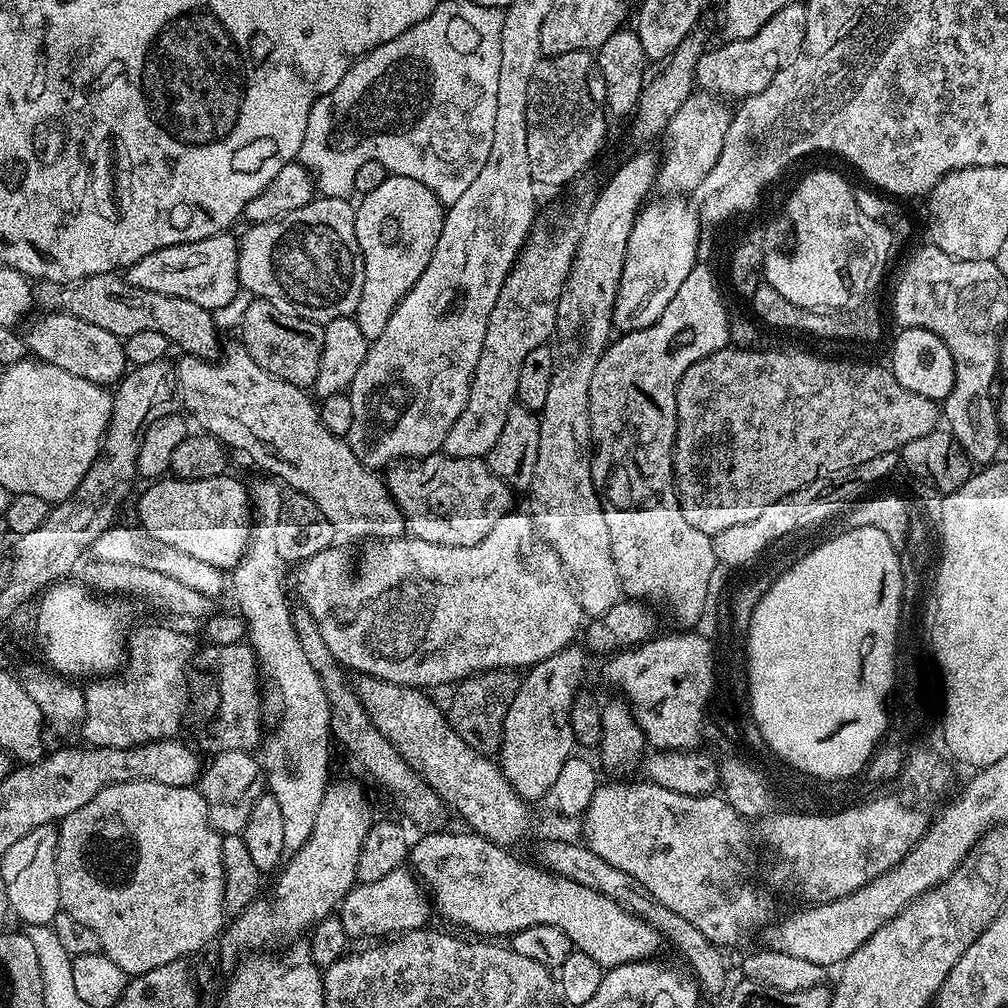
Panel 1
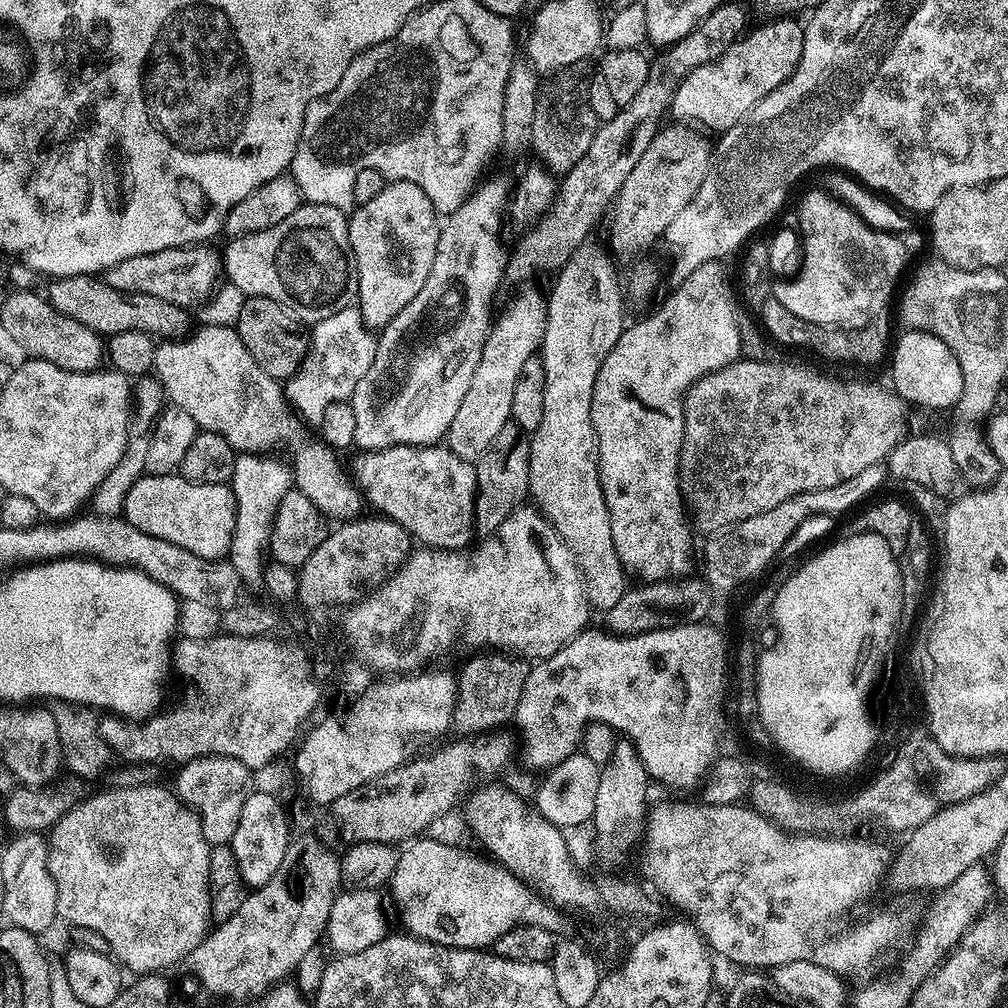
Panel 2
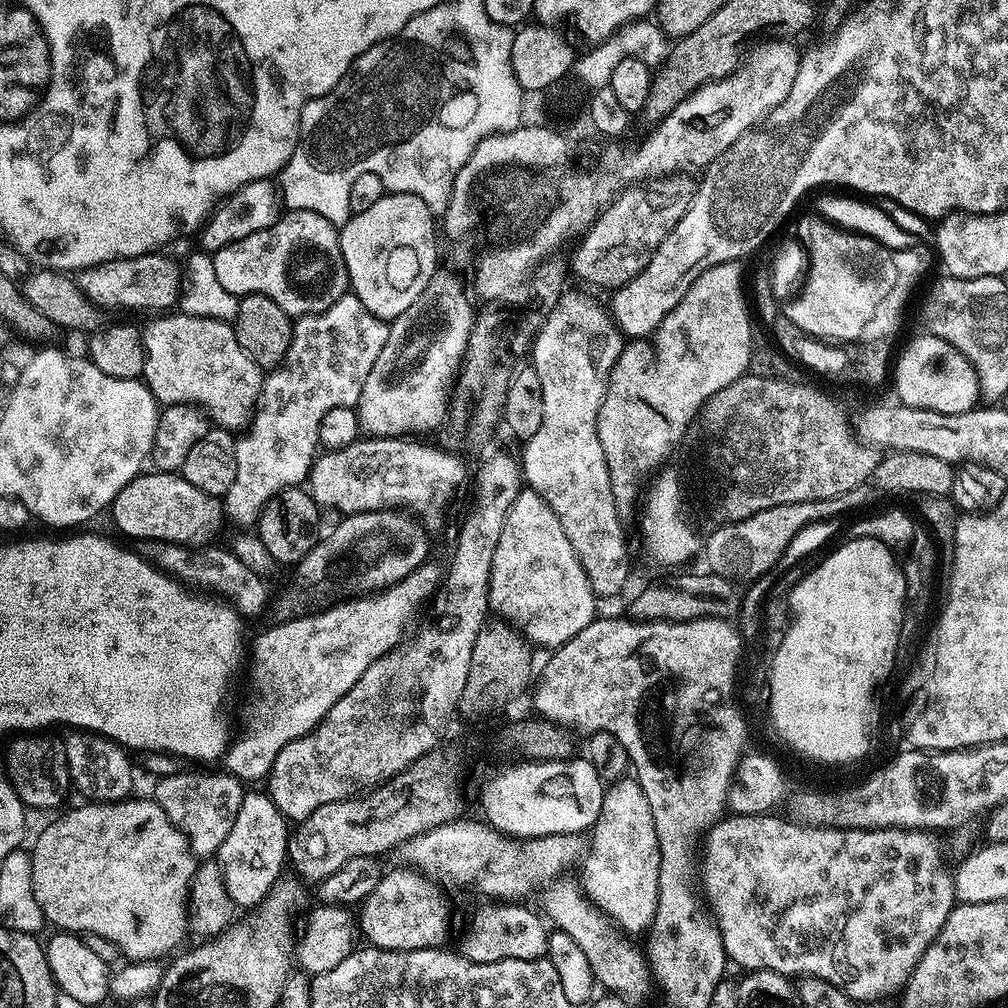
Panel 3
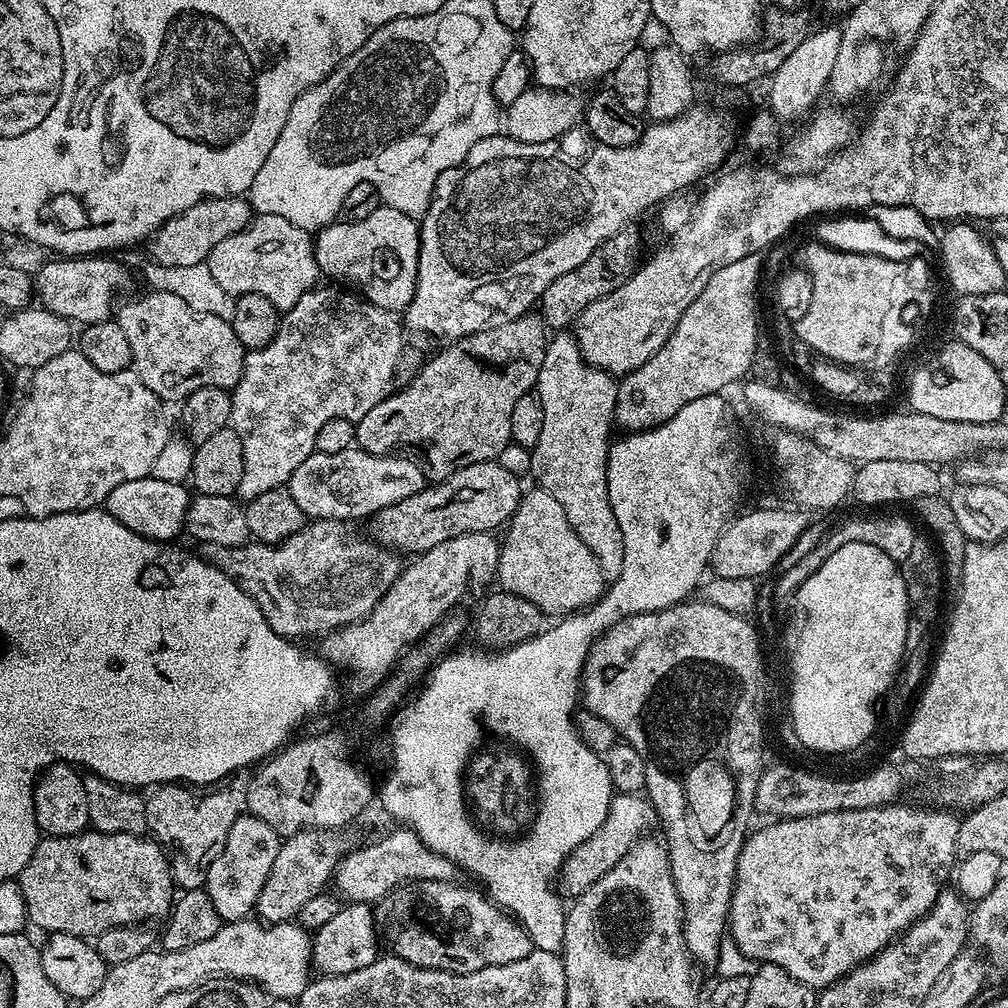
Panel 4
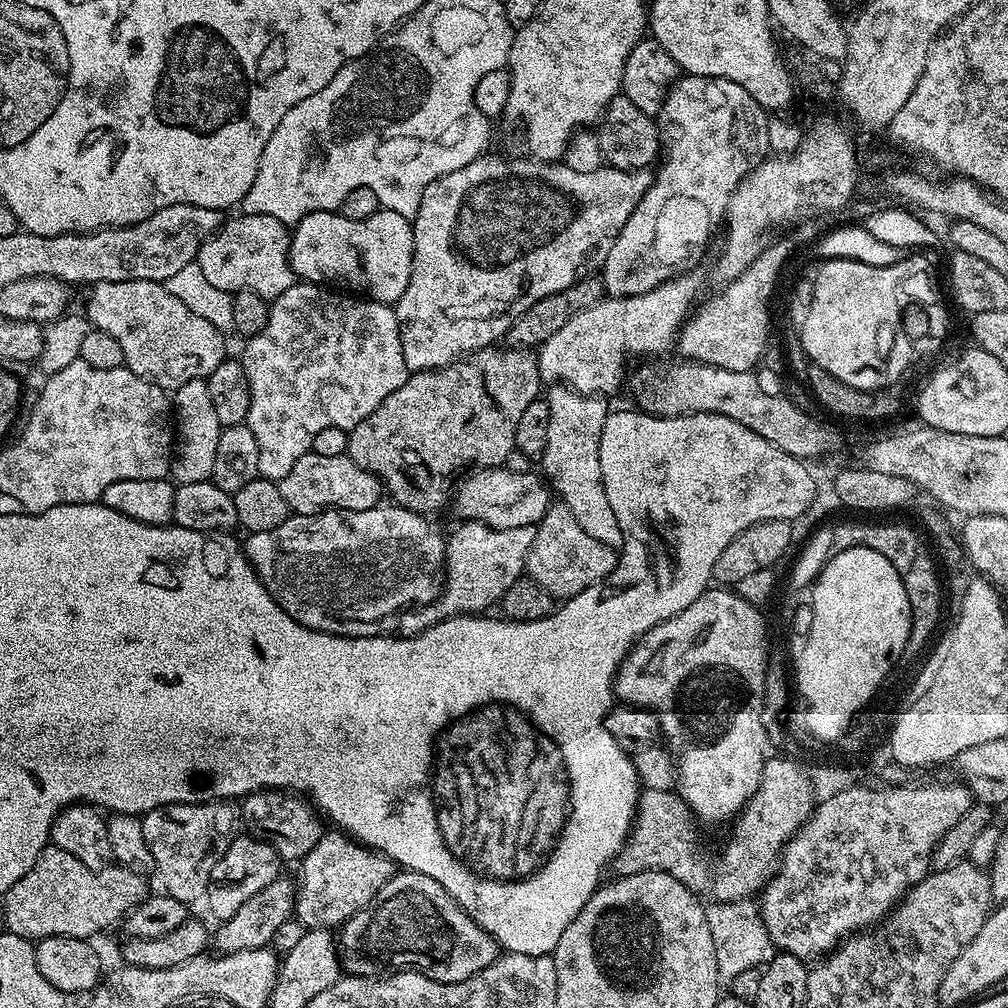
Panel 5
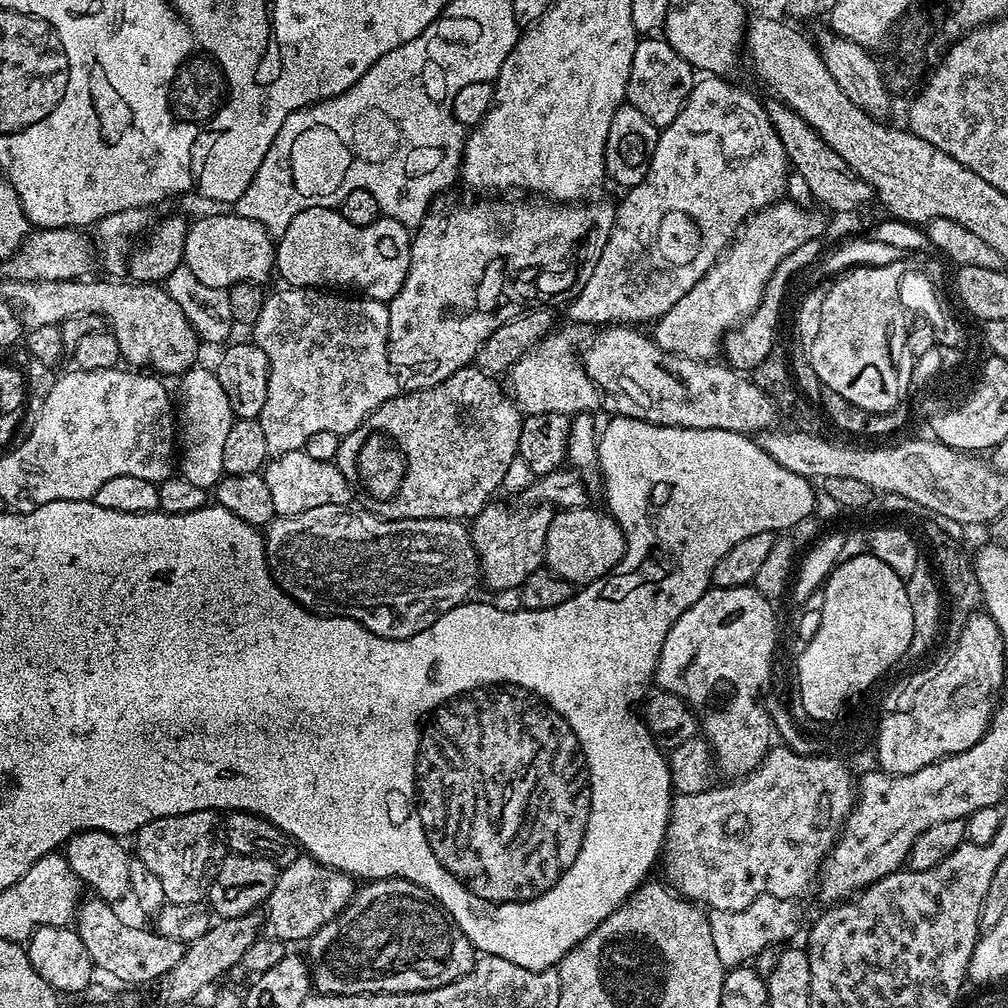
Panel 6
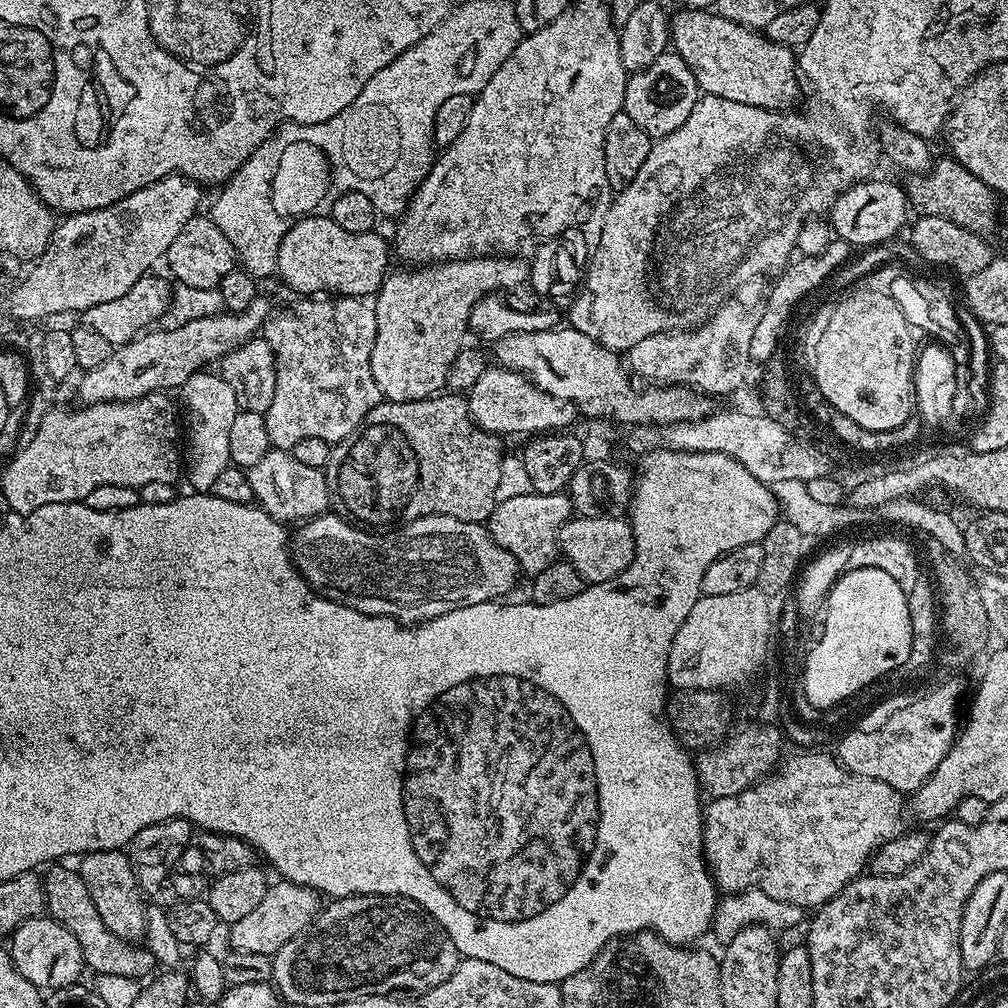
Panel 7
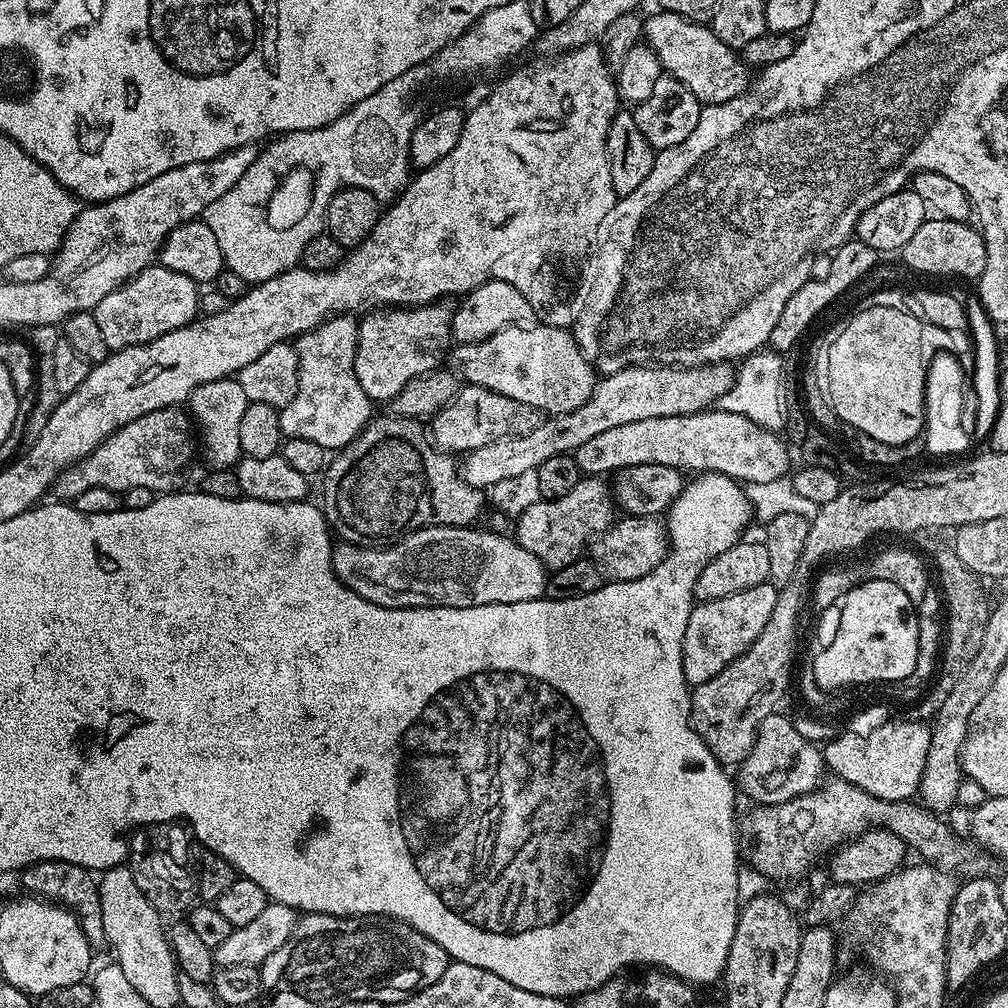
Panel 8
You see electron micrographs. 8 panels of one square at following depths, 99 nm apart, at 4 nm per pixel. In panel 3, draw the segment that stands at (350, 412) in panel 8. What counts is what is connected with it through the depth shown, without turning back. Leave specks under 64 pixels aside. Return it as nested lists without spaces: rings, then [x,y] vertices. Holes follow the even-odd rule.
[[[345,294],[324,312],[312,312],[293,323],[290,346],[283,360],[264,376],[256,407],[242,432],[244,437],[241,435],[236,441],[238,470],[230,490],[222,497],[222,508],[227,519],[229,516],[242,524],[238,526],[255,525],[270,498],[277,496],[284,488],[294,488],[307,481],[320,448],[318,422],[322,422],[324,415],[334,410],[334,406],[356,408],[359,405],[362,388],[366,386],[366,374],[370,374],[374,362],[378,362],[378,354],[382,354],[382,346],[386,346],[389,327],[389,321],[370,314],[355,294]]]

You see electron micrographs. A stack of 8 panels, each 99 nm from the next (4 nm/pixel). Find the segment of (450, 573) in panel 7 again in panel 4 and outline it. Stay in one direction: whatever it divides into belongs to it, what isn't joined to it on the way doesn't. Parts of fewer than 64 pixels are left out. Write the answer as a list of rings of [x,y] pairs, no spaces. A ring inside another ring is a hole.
[[[312,520],[293,536],[287,536],[281,544],[249,542],[237,548],[200,544],[198,552],[254,600],[277,634],[289,638],[320,638],[369,616],[402,571],[401,557],[397,553],[380,547],[367,535],[359,536],[352,528],[355,527],[342,520]]]

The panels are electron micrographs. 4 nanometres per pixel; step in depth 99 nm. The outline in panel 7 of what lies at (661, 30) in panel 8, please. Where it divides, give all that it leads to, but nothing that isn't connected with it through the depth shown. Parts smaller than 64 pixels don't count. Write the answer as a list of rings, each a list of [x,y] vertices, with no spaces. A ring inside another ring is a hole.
[[[687,8],[670,20],[674,50],[690,66],[701,93],[779,112],[793,107],[800,92],[798,56],[791,47],[772,41],[763,31],[747,28],[712,10]]]

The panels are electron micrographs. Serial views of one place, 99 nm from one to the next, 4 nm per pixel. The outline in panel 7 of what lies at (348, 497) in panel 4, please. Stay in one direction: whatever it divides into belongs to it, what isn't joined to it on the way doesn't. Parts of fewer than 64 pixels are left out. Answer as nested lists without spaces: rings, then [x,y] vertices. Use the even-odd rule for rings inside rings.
[[[272,448],[266,458],[262,458],[262,462],[254,462],[247,473],[253,501],[266,514],[270,514],[270,518],[279,520],[285,526],[291,525],[291,520],[307,522],[316,516],[325,515],[329,511],[328,503],[334,500],[329,477],[327,480],[325,473],[319,468],[298,462],[298,458],[294,458],[290,450]]]

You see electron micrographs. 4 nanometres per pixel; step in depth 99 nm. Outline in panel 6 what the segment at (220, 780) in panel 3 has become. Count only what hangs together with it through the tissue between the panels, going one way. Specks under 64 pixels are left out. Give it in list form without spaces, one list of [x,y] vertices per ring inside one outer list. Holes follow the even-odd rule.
[[[194,810],[190,814],[158,818],[146,822],[134,834],[134,856],[142,861],[150,874],[156,875],[158,882],[162,882],[167,903],[199,904],[206,892],[208,863],[216,852],[216,836],[218,840],[218,816],[210,810]]]

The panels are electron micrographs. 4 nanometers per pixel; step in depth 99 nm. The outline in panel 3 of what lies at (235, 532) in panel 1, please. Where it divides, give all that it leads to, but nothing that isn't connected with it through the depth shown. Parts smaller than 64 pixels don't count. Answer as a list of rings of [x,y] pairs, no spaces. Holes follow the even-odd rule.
[[[148,471],[122,486],[112,499],[110,513],[122,535],[133,536],[141,542],[161,540],[163,544],[192,546],[199,536],[215,530],[220,516],[222,520],[222,504],[217,497],[198,490],[198,486],[190,486],[190,482],[176,472]]]

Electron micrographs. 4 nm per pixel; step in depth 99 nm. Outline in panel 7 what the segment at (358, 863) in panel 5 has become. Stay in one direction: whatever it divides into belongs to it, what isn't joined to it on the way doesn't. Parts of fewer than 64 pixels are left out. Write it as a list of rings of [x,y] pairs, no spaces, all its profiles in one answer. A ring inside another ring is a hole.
[[[283,878],[277,879],[269,887],[266,898],[262,898],[262,902],[258,902],[258,906],[250,910],[250,914],[238,918],[238,922],[234,922],[227,929],[231,947],[238,952],[275,956],[279,948],[286,946],[286,942],[290,942],[295,936],[301,936],[312,925],[312,921],[322,911],[320,900],[322,901],[321,893],[312,888]]]

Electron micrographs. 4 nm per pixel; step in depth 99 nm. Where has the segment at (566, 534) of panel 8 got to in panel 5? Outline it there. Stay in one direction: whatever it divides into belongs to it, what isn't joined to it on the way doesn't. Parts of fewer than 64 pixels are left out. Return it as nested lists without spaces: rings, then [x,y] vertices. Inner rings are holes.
[[[470,520],[457,523],[452,536],[447,537],[444,546],[444,583],[440,589],[440,596],[433,604],[425,604],[415,610],[408,610],[399,617],[403,631],[409,636],[416,636],[424,632],[431,624],[440,620],[446,620],[449,616],[470,616],[473,614],[484,614],[489,611],[491,604],[499,605],[505,594],[525,575],[528,562],[528,551],[536,537],[535,527],[511,528],[510,530],[498,530],[480,523],[479,520]]]

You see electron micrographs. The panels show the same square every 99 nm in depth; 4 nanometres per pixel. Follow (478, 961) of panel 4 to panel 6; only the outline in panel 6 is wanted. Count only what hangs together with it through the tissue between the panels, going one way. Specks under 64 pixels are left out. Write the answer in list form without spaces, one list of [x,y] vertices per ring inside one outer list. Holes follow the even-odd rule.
[[[373,880],[357,887],[355,896],[346,905],[343,912],[337,914],[330,922],[326,922],[326,926],[322,926],[322,930],[314,933],[306,941],[306,948],[308,948],[306,959],[312,973],[315,991],[325,996],[345,996],[346,994],[366,994],[367,992],[425,992],[431,988],[446,986],[450,982],[462,978],[467,972],[471,972],[478,959],[478,953],[470,942],[470,938],[466,938],[466,934],[452,921],[451,916],[437,904],[436,899],[425,888],[409,880]]]

